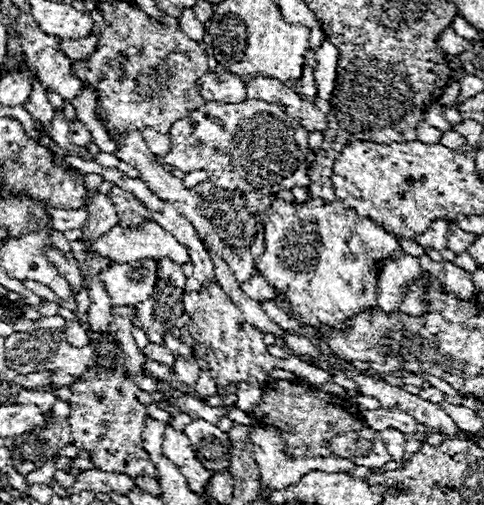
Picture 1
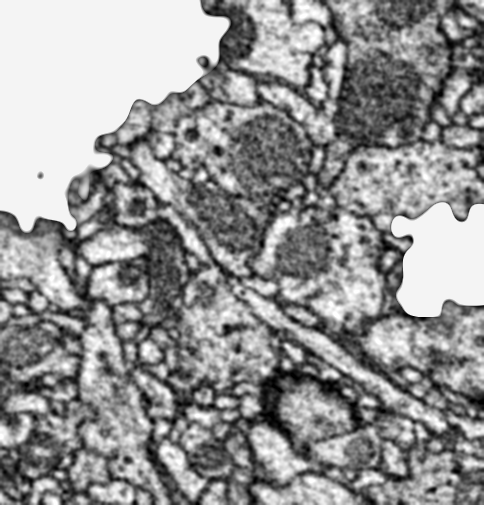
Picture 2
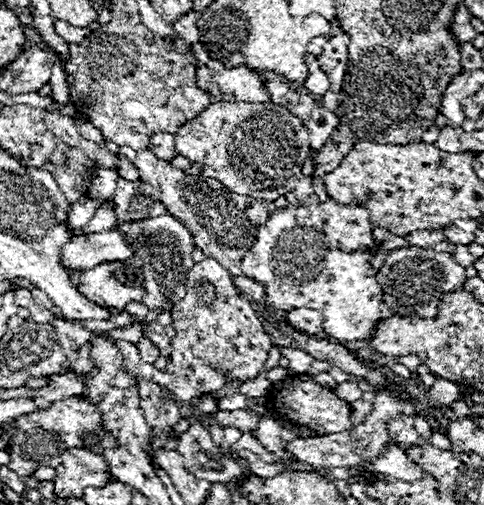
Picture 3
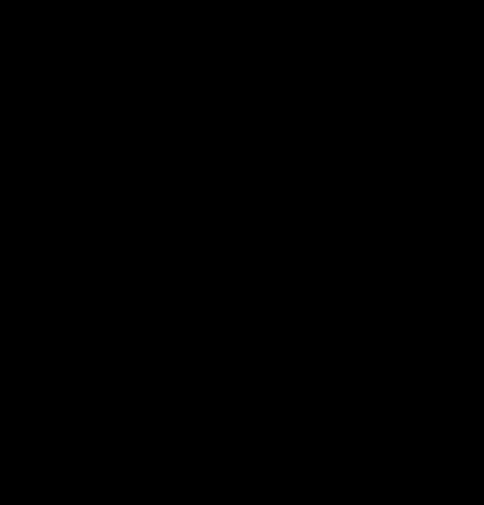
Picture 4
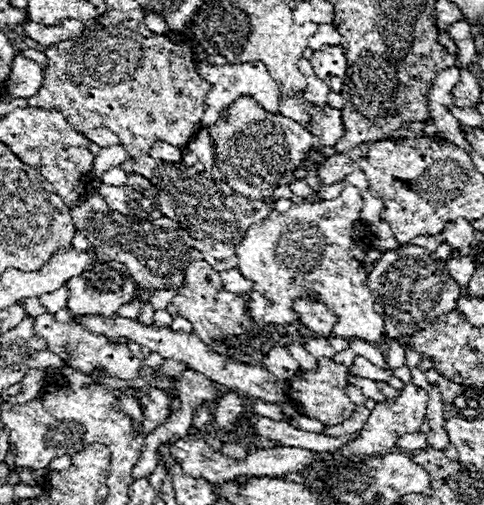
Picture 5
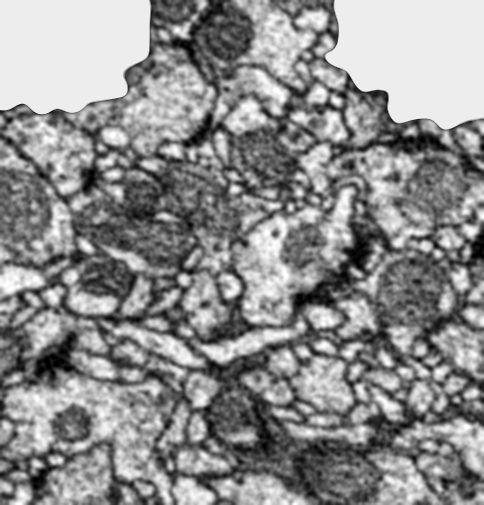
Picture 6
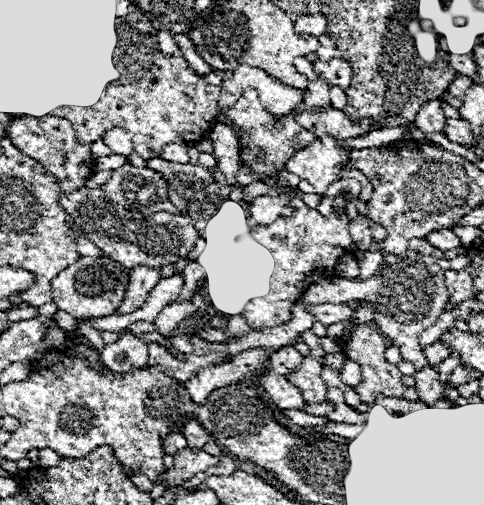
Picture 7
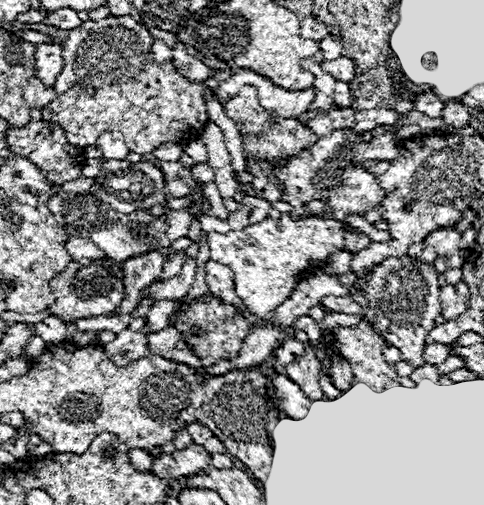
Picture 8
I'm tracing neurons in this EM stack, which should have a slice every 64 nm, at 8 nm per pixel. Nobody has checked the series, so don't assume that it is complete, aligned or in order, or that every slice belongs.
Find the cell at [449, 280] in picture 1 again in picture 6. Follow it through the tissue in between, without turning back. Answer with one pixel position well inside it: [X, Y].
[410, 291]

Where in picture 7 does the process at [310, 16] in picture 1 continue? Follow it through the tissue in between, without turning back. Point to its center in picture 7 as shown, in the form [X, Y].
[307, 25]

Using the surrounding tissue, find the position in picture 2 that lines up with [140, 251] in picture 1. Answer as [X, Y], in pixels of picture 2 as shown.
[140, 249]

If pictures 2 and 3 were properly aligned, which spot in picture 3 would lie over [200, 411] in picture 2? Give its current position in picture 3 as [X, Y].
[200, 412]

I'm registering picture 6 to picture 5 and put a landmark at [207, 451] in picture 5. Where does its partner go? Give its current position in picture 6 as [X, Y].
[208, 450]

